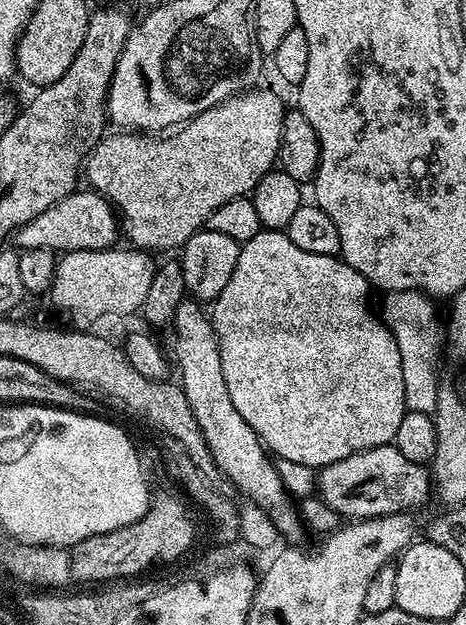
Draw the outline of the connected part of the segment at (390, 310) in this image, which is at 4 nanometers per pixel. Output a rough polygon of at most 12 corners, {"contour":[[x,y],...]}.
{"contour":[[421,291],[382,296],[397,341],[405,405],[434,416],[439,350],[436,300]]}

